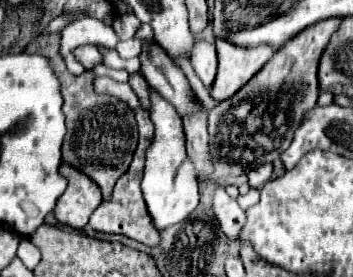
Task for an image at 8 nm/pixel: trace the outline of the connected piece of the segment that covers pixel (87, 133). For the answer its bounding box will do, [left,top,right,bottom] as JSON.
[26,34,138,200]

